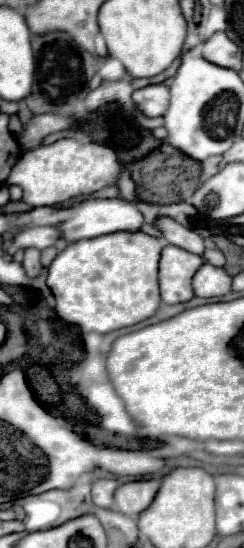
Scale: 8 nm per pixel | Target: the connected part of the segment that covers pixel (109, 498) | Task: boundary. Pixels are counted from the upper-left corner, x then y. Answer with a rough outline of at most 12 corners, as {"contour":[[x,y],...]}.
{"contour":[[95,480],[93,502],[101,508],[115,504],[119,480]]}

